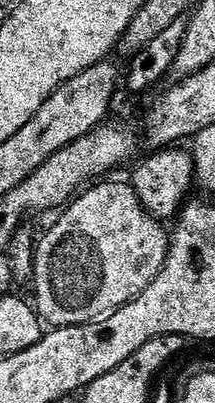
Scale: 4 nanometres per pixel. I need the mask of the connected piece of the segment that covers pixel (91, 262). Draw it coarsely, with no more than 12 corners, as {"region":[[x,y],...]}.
{"region":[[87,187],[34,256],[36,311],[88,324],[152,286],[165,227]]}

